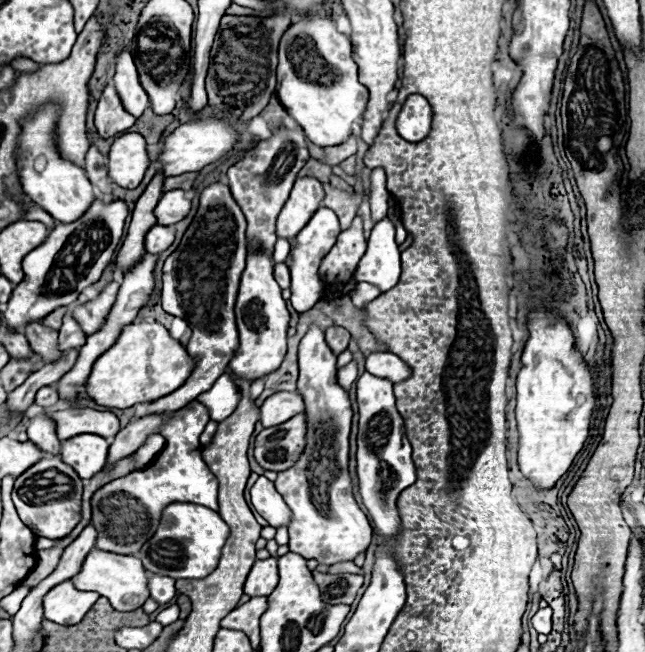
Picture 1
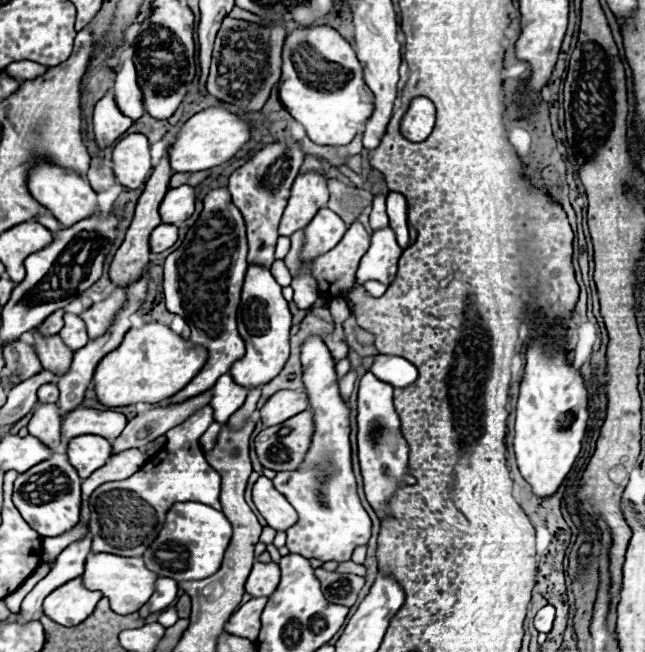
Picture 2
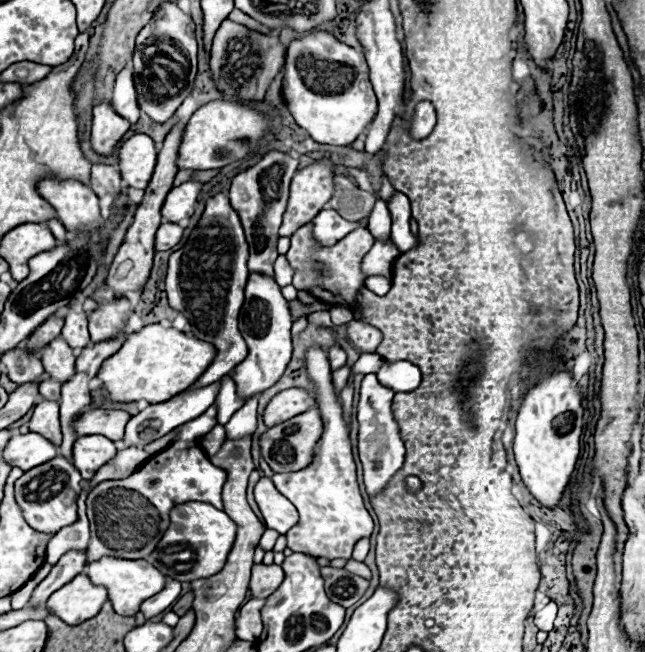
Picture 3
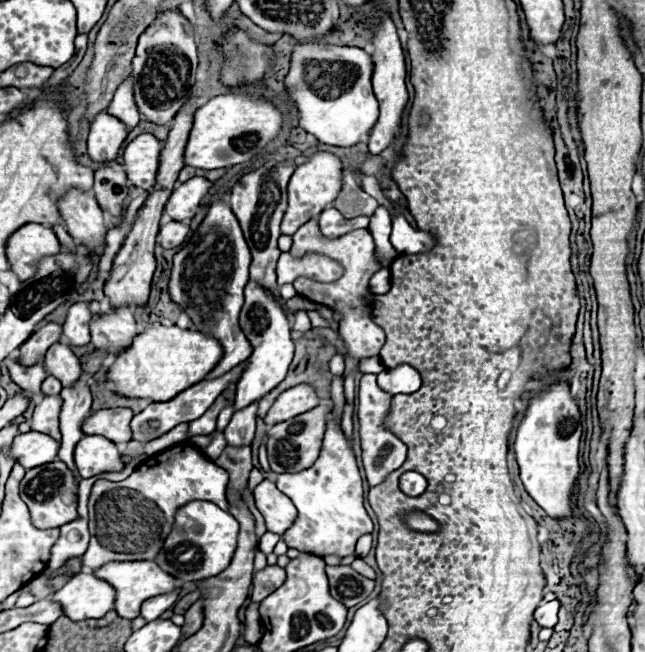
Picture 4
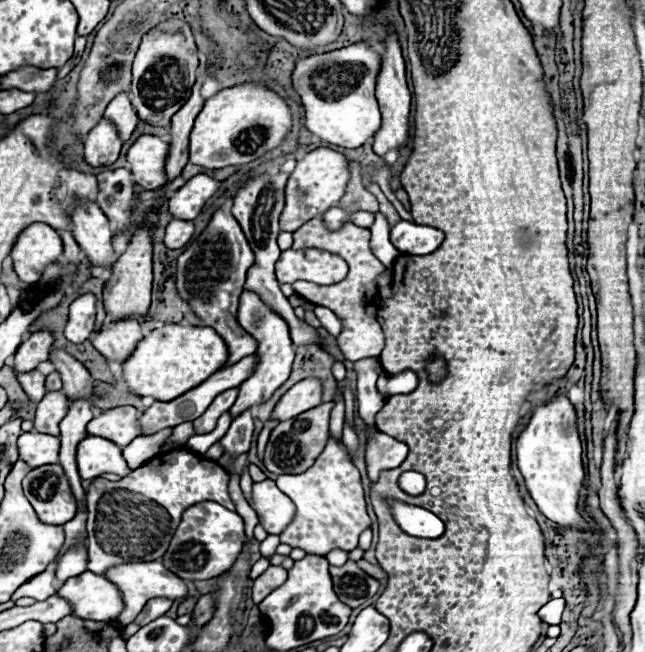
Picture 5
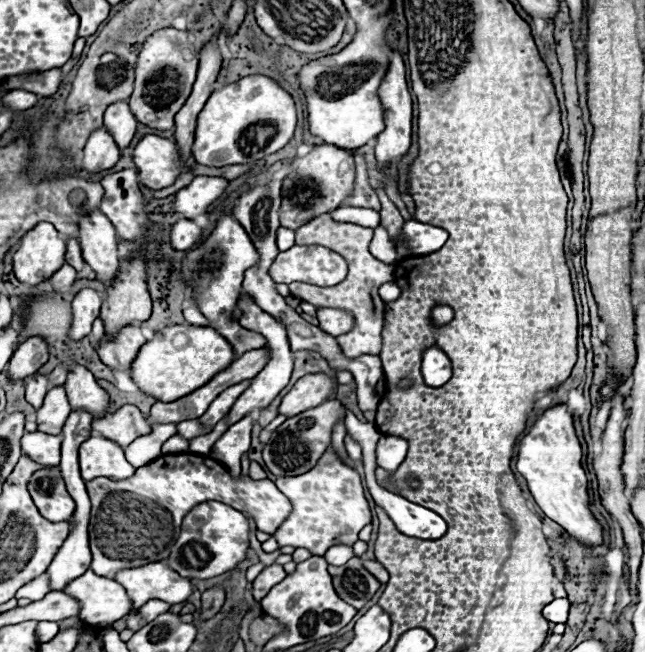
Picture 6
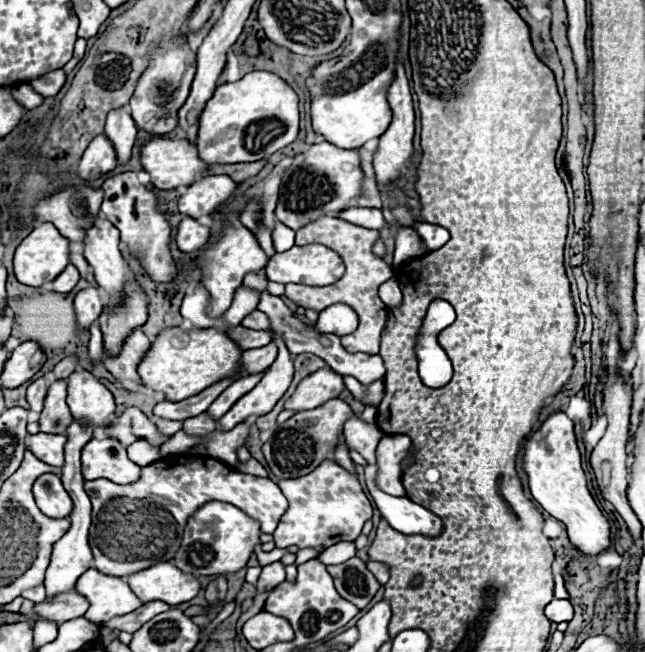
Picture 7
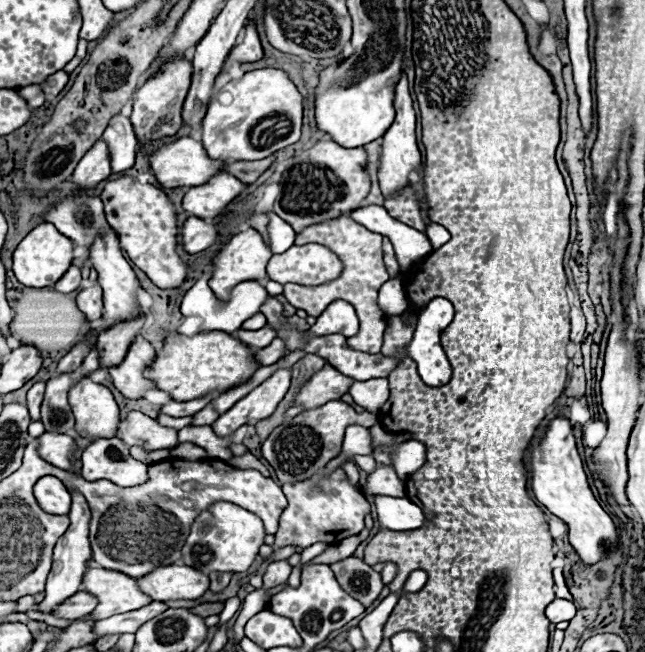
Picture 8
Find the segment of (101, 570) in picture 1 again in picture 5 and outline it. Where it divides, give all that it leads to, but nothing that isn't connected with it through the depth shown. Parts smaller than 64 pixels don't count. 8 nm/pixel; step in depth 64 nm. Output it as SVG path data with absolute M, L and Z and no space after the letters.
M140 562L140 564L120 564L116 568L108 568L104 572L104 576L108 580L112 580L120 592L122 592L122 602L124 602L124 608L122 608L122 614L118 616L118 622L122 626L128 626L130 622L134 622L134 618L138 616L138 612L142 610L142 606L150 600L150 598L172 598L172 600L178 600L178 598L186 598L186 582L178 576L174 576L170 570L166 570L160 562Z

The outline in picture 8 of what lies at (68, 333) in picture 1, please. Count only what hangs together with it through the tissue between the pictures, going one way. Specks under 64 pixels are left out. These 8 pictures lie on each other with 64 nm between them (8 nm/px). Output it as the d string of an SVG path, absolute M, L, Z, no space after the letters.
M98 284L84 288L78 294L76 304L78 304L78 310L86 316L88 322L102 318L102 288Z

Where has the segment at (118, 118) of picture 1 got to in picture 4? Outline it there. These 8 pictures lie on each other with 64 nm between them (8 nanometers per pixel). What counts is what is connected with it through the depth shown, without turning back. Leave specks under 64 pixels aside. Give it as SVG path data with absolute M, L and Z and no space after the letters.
M106 110L98 112L98 116L92 122L90 136L88 136L88 154L96 162L114 160L124 138L128 134L128 128L110 116Z

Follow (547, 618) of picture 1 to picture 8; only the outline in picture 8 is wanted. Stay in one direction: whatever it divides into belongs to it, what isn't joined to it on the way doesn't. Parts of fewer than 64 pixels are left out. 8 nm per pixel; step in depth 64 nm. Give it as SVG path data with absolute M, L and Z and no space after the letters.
M556 598L552 600L548 606L546 606L546 616L552 624L558 624L558 622L568 622L576 616L576 606L570 602L570 600L564 600L564 598Z

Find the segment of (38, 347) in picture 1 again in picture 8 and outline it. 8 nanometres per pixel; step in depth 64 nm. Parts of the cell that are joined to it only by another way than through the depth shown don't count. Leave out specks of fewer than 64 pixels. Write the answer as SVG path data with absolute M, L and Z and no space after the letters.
M78 376L68 392L68 402L76 416L76 432L88 440L114 438L120 424L118 404L112 392L90 380L90 376Z

